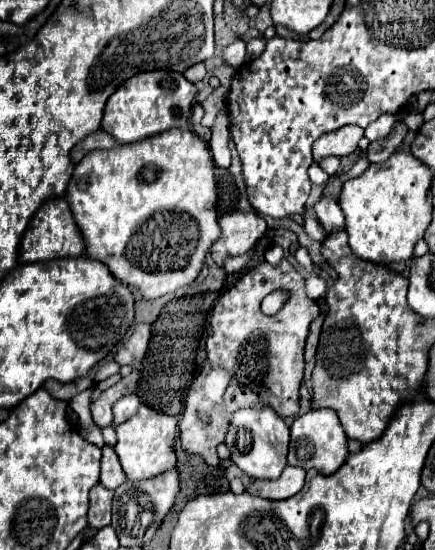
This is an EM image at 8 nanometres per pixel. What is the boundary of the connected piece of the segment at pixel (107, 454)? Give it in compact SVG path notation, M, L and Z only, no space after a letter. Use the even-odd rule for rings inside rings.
M102 447L102 473L100 473L100 483L114 491L116 487L120 487L126 481L124 471L120 467L120 461L114 453L112 447Z

